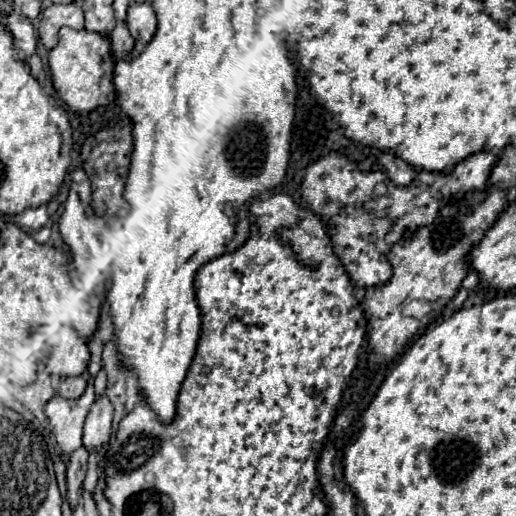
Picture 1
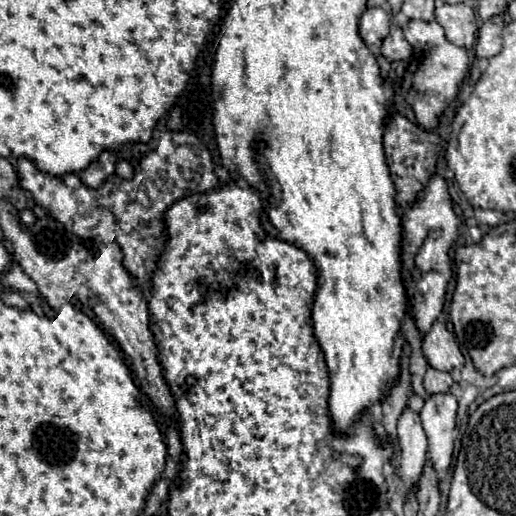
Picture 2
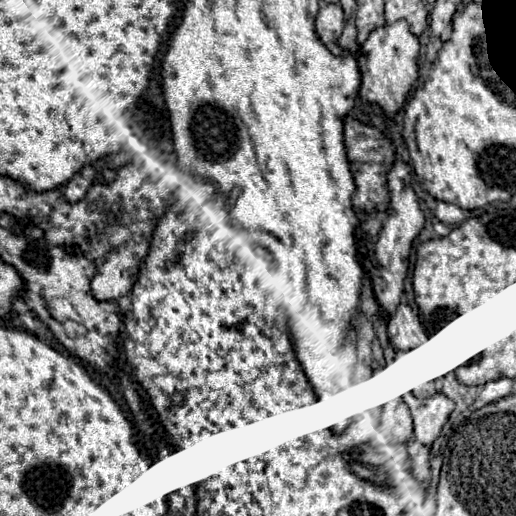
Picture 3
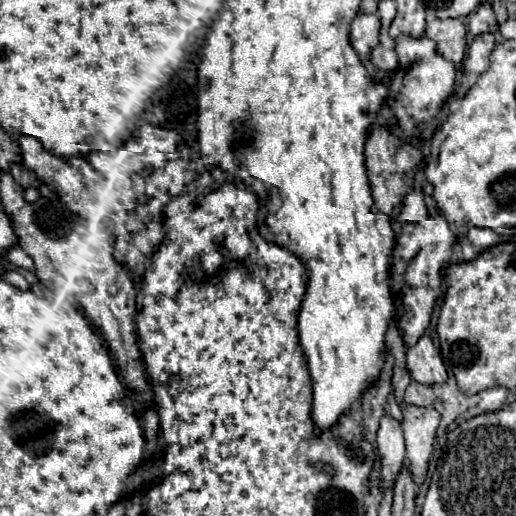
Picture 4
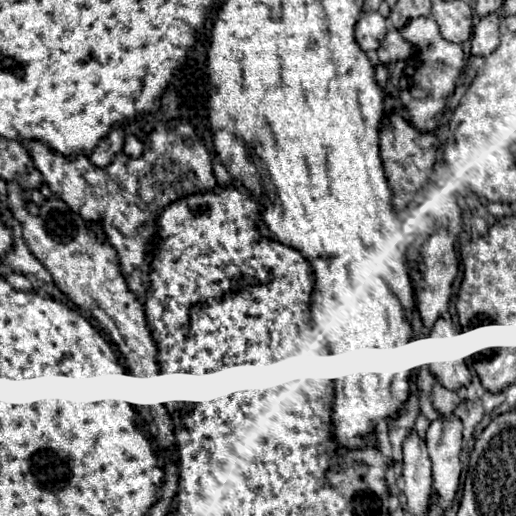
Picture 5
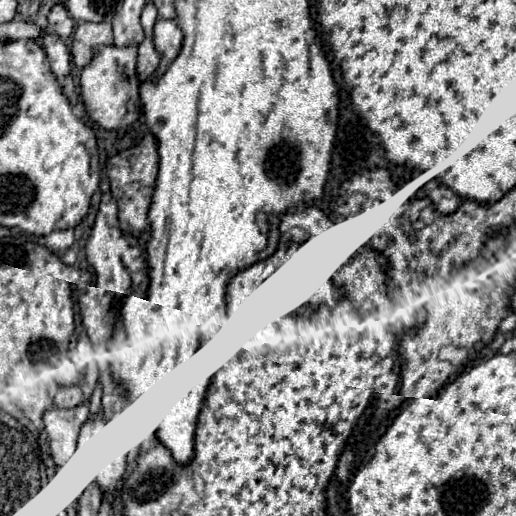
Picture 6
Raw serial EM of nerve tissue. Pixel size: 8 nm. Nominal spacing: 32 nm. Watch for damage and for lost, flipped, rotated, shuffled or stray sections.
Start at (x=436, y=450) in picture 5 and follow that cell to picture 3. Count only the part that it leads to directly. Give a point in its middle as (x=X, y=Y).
(x=431, y=414)

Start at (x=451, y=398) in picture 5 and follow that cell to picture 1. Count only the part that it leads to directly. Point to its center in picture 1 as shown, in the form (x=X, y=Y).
(x=72, y=388)

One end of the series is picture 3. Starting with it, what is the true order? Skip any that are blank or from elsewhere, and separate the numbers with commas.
3, 1, 6, 4, 2, 5

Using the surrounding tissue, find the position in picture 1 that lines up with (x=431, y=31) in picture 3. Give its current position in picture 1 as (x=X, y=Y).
(x=34, y=47)

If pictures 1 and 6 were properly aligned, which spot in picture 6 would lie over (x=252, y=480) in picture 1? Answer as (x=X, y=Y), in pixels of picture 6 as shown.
(x=262, y=514)

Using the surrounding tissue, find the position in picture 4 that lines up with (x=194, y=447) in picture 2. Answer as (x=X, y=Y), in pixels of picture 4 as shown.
(x=172, y=444)

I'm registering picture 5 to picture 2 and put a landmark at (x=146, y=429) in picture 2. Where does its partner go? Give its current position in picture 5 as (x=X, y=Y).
(x=143, y=454)

